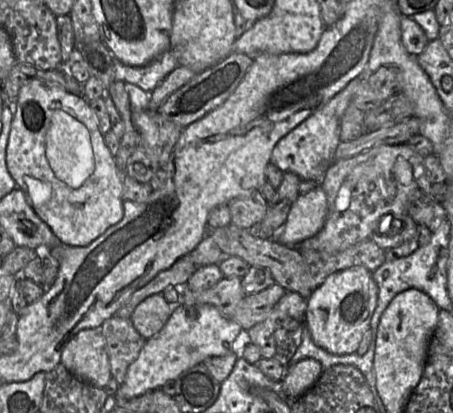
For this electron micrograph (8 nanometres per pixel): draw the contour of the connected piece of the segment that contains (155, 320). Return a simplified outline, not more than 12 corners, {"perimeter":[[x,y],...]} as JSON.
{"perimeter":[[163,294],[144,299],[130,319],[147,340],[164,328],[174,306]]}

